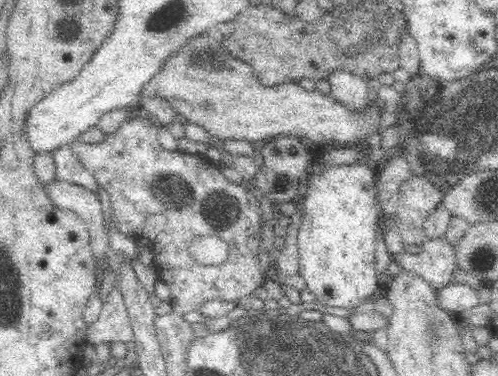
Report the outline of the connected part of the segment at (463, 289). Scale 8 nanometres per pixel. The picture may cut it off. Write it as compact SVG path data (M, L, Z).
M449 281L436 291L437 306L452 316L458 317L480 303L476 285Z

